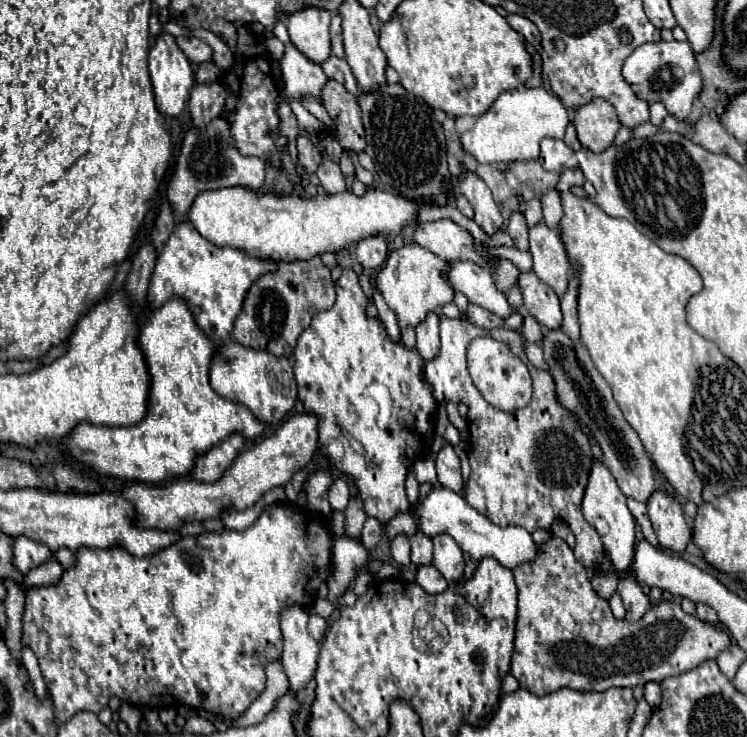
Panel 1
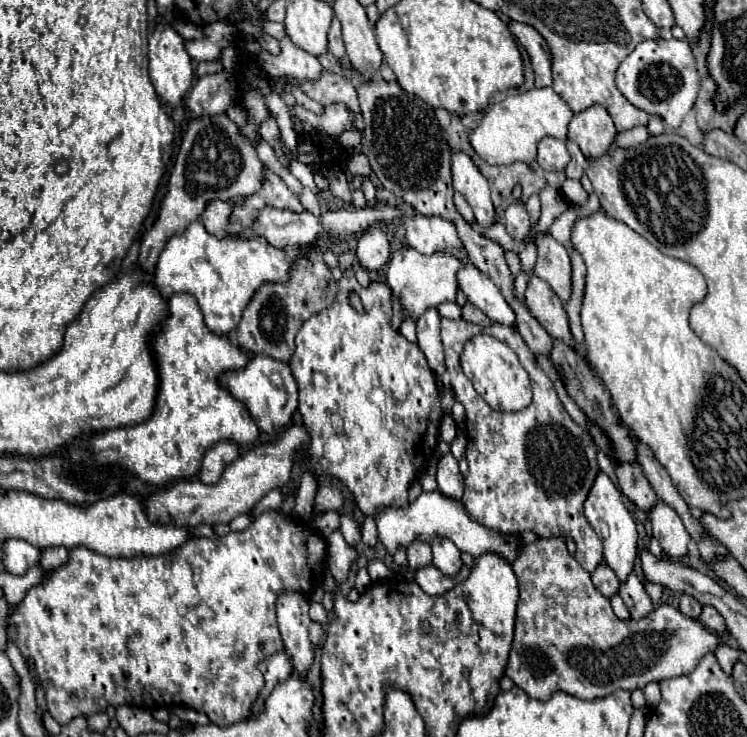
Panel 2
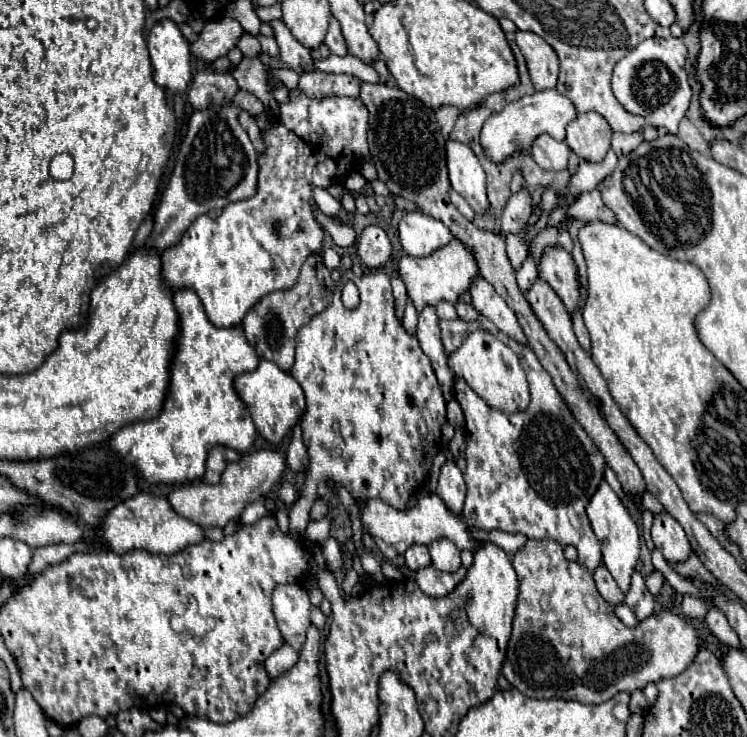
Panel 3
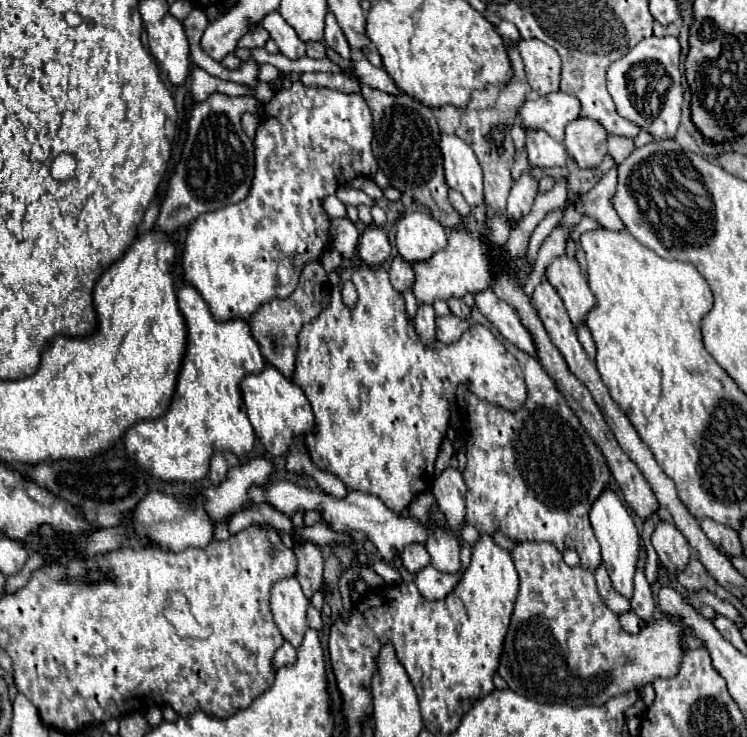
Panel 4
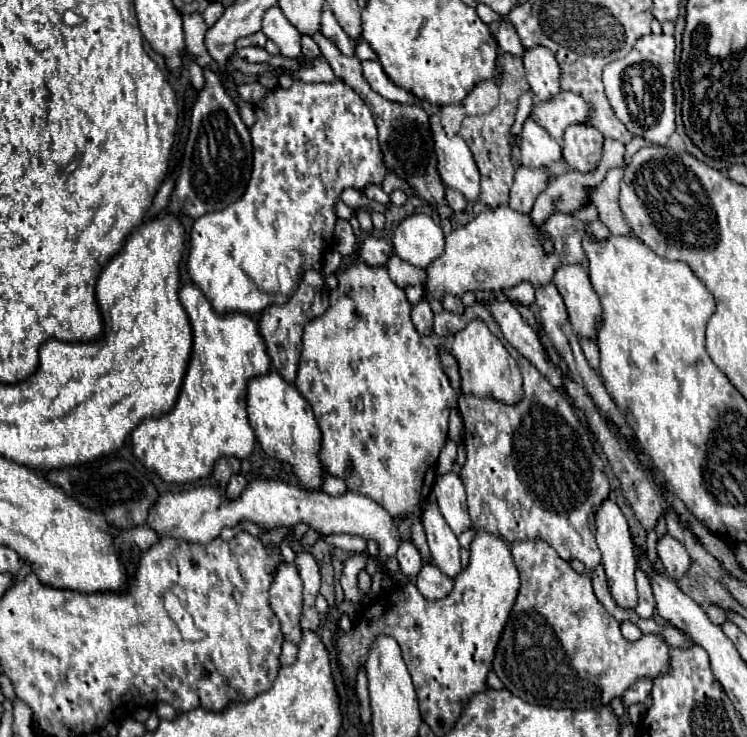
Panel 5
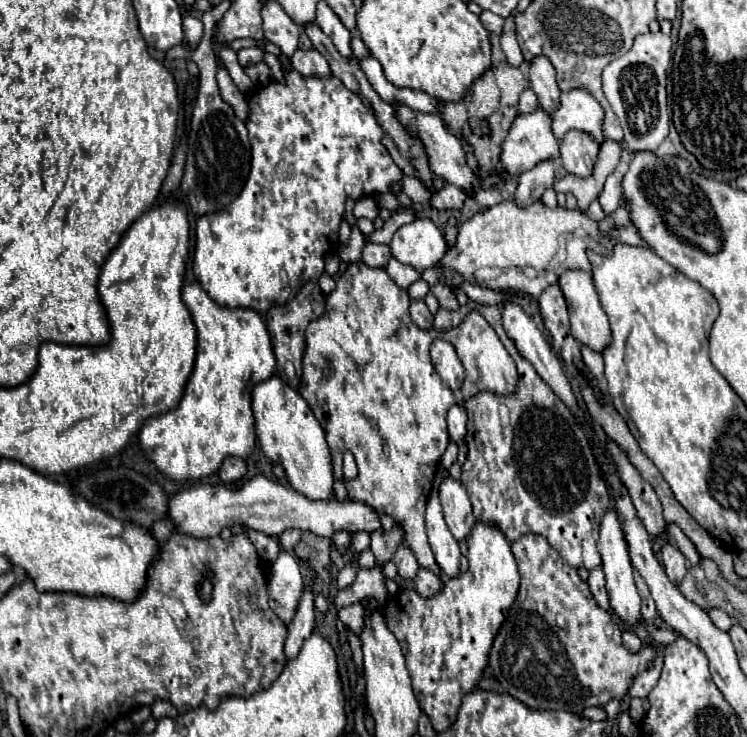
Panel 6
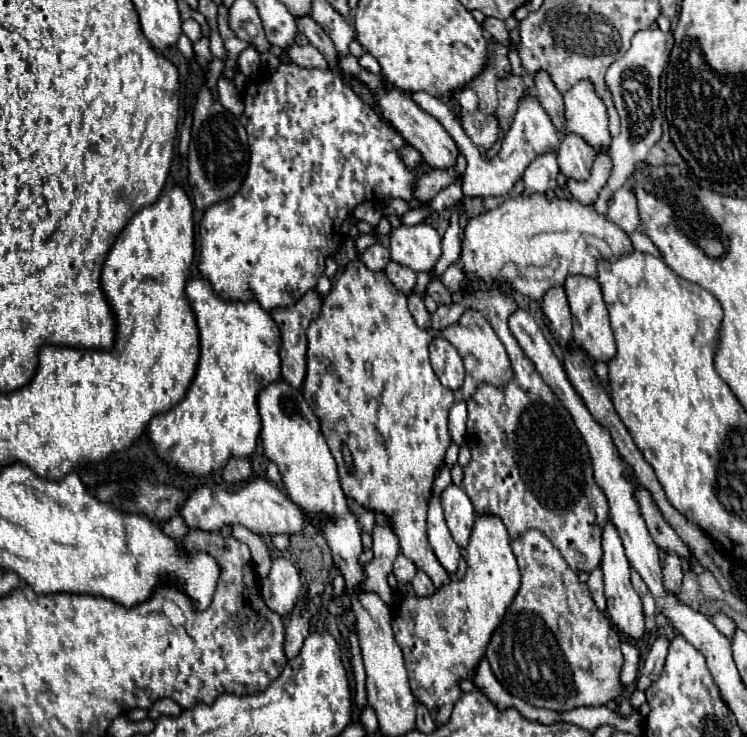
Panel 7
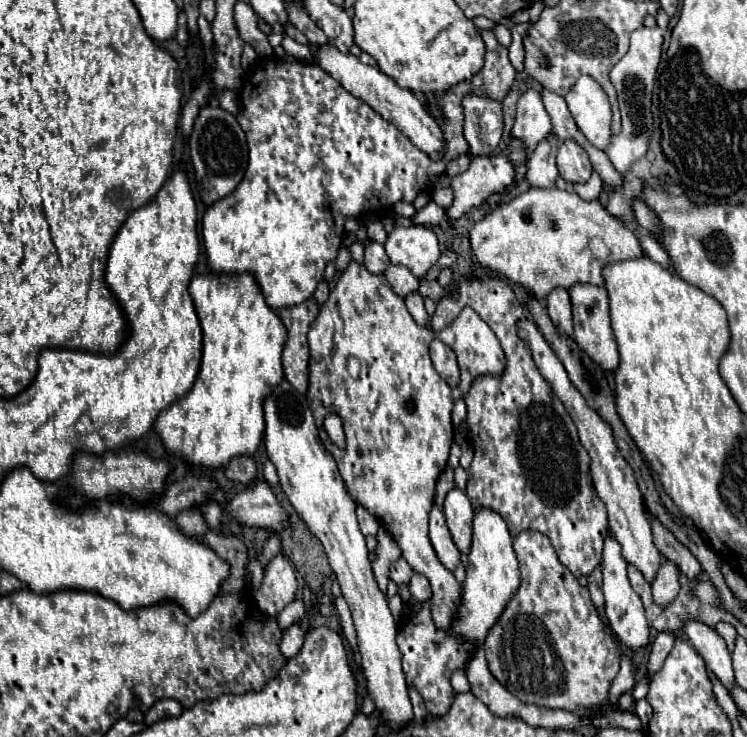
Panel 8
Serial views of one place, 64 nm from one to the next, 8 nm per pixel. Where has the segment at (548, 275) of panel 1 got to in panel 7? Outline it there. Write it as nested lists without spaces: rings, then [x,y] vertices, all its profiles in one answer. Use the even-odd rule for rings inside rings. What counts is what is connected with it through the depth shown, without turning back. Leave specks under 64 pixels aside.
[[[572,274],[564,280],[564,290],[566,290],[570,312],[572,312],[574,342],[582,346],[594,360],[608,362],[608,356],[616,352],[616,342],[612,340],[612,328],[608,328],[608,310],[604,308],[604,300],[600,296],[600,284],[596,284],[596,278]]]

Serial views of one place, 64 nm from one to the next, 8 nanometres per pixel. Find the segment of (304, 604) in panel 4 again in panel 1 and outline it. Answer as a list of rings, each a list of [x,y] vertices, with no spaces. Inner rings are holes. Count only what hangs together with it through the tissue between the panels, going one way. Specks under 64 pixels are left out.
[[[292,606],[282,612],[280,628],[284,634],[282,668],[288,676],[288,692],[300,692],[316,672],[318,642],[308,634],[308,612],[306,608]]]

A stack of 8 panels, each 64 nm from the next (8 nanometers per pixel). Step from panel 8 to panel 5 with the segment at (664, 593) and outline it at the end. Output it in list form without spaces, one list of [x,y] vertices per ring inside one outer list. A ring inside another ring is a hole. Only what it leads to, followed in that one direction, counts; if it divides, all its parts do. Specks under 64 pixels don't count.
[[[668,532],[658,538],[656,552],[672,580],[678,580],[680,576],[684,576],[684,572],[688,570],[688,564],[692,562],[686,552],[686,546],[680,540],[672,538]]]

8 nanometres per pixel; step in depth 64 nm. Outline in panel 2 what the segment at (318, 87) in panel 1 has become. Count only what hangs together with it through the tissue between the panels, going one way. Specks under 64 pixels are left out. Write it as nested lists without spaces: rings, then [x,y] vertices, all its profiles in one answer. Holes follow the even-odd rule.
[[[288,36],[280,40],[280,46],[282,52],[278,56],[260,58],[260,66],[266,70],[268,76],[280,76],[284,80],[290,78],[294,86],[300,86],[306,80],[316,82],[320,78],[322,66],[316,56],[298,48]]]

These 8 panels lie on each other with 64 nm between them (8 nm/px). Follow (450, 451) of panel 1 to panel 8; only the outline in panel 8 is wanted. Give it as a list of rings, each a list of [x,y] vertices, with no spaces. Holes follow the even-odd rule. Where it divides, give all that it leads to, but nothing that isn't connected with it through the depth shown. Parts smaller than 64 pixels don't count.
[[[452,488],[446,494],[444,516],[446,516],[446,524],[448,524],[450,532],[452,532],[454,544],[458,546],[458,550],[462,554],[468,554],[470,552],[470,542],[472,542],[474,508],[472,508],[468,496],[462,490]]]

